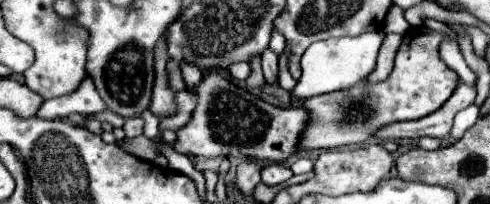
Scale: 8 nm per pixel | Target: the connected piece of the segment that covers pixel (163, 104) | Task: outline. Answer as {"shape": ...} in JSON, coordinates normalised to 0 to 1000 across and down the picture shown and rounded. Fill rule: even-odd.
{"shape":[[[322,206],[314,235],[318,265],[318,412],[314,412],[314,451],[310,451],[310,510],[306,539],[318,569],[335,569],[335,559],[355,559],[359,520],[355,520],[355,451],[343,431],[343,373],[339,373],[339,294],[343,265],[335,255],[335,206]]]}

